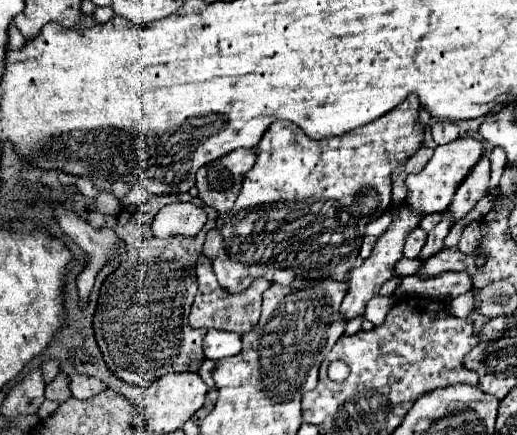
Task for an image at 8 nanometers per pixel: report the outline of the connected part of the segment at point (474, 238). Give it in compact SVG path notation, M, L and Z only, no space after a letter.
M473 221L464 227L462 231L460 241L458 243L458 249L466 255L476 255L478 249L480 249L480 240L482 238L480 231L480 222Z

